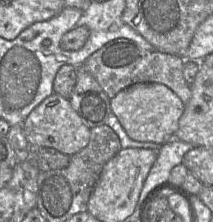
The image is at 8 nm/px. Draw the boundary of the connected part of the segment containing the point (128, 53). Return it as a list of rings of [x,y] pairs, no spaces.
[[[118,38],[89,56],[83,66],[96,79],[109,99],[137,83],[160,83],[170,88],[186,104],[192,93],[191,85],[188,85],[183,76],[184,62],[183,57],[144,50],[129,39]]]

